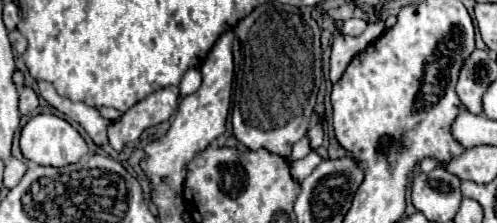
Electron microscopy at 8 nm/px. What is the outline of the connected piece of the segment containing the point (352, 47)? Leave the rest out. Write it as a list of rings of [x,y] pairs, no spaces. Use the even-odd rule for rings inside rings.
[[[338,22],[340,32],[334,38],[332,54],[330,54],[330,80],[332,82],[338,82],[340,76],[342,76],[342,72],[350,64],[350,60],[356,54],[360,54],[370,42],[374,42],[384,32],[384,22],[372,22],[372,24],[368,24],[368,30],[362,36],[352,38],[352,36],[344,36],[342,26],[343,22]]]

